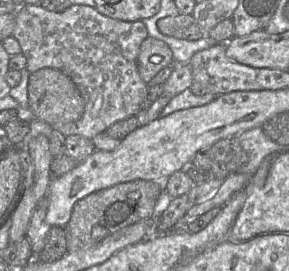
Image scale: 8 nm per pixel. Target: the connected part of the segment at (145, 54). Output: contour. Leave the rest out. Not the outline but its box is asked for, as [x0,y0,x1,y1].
[137,36,173,83]

